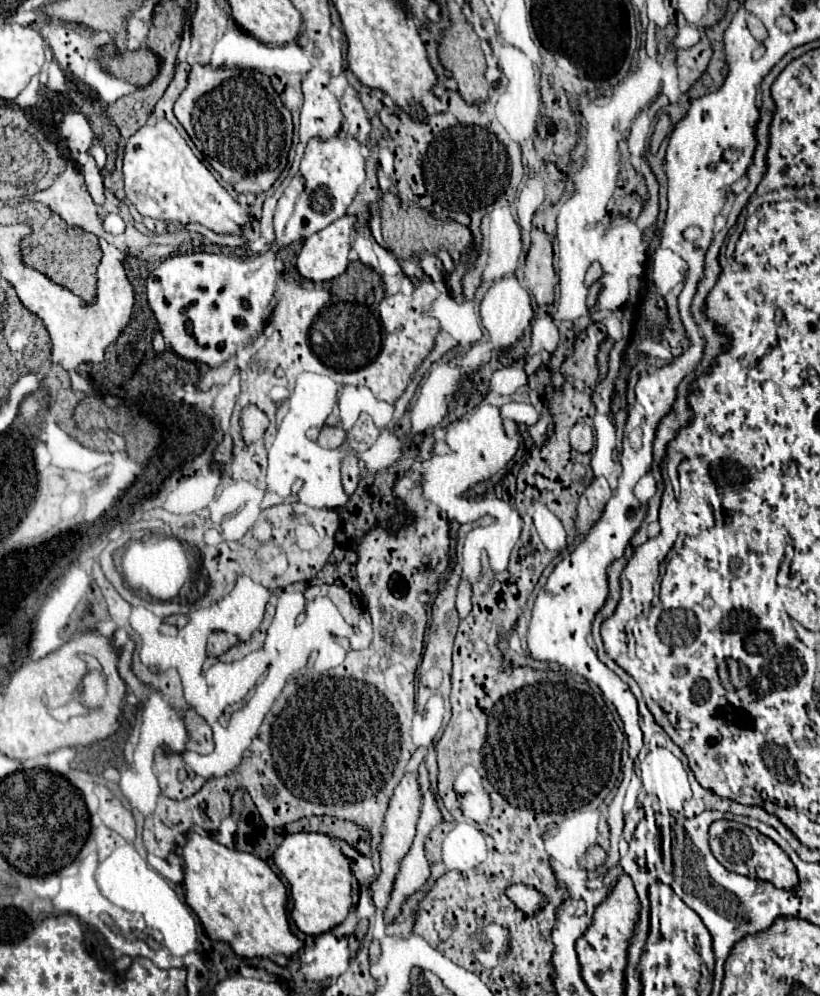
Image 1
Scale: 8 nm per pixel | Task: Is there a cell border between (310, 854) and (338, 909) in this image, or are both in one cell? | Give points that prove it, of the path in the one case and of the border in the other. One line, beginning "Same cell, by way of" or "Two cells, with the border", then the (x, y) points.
Same cell, by way of (325, 879)

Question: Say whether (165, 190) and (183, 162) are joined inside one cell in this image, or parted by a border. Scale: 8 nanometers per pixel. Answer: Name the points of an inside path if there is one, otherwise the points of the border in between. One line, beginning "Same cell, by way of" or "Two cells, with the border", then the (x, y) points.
Same cell, by way of (177, 175)

